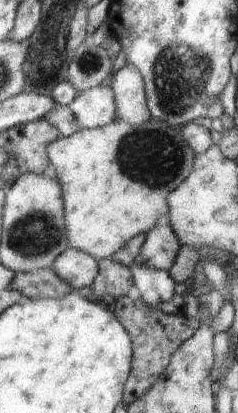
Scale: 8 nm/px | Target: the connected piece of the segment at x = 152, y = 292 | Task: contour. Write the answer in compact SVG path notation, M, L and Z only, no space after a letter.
M135 263L130 267L134 285L141 294L141 300L152 307L160 302L170 306L170 298L175 293L175 281L166 270L148 267L145 263Z

